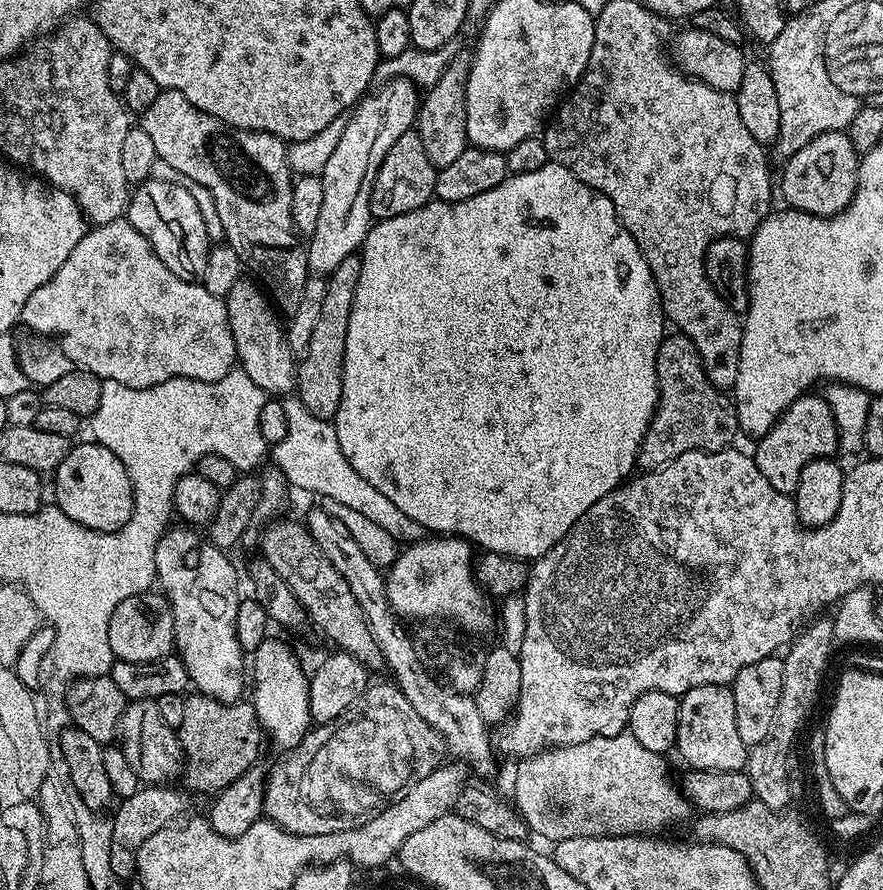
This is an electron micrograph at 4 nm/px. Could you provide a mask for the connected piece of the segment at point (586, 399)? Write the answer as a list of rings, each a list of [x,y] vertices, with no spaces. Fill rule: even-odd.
[[[549,162],[538,170],[510,174],[501,184],[482,194],[474,194],[474,198],[466,198],[462,202],[446,202],[433,198],[418,210],[398,214],[398,218],[375,221],[368,229],[358,255],[360,257],[360,277],[350,310],[350,326],[346,330],[342,402],[334,417],[338,443],[342,448],[342,453],[362,478],[366,478],[366,481],[370,482],[375,489],[386,494],[390,501],[394,502],[407,517],[420,523],[429,533],[467,540],[476,546],[481,544],[479,547],[485,552],[497,552],[525,562],[535,562],[539,556],[547,554],[580,521],[582,514],[586,514],[586,510],[590,510],[590,506],[594,506],[594,502],[606,498],[606,494],[621,487],[633,475],[640,455],[640,443],[646,430],[652,425],[653,414],[656,413],[656,404],[660,400],[660,385],[656,382],[656,359],[658,358],[658,346],[666,335],[666,317],[664,306],[660,303],[658,286],[650,274],[650,266],[646,266],[646,258],[642,254],[642,250],[638,250],[638,242],[634,242],[632,235],[625,230],[614,210],[614,202],[610,202],[610,198],[606,198],[606,194],[602,194],[586,182],[582,182],[570,170],[566,170],[566,166]]]

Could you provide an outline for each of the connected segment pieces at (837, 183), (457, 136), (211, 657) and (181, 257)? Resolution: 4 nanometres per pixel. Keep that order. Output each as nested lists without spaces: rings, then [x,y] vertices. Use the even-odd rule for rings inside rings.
[[[847,131],[819,132],[806,146],[798,149],[789,160],[783,161],[784,173],[778,176],[778,192],[784,195],[789,209],[809,212],[815,216],[837,216],[856,195],[856,175],[860,169],[861,157],[852,145],[851,135]]]
[[[453,55],[438,82],[423,93],[420,111],[416,114],[414,130],[422,138],[422,146],[426,146],[426,155],[437,170],[450,166],[450,162],[454,162],[458,154],[462,154],[470,146],[466,134],[466,82],[469,63],[467,55]]]
[[[179,526],[180,528],[169,527],[162,536],[156,542],[156,580],[158,581],[159,587],[166,590],[168,597],[168,604],[172,607],[172,617],[174,618],[174,634],[176,635],[176,642],[174,645],[175,655],[180,657],[180,661],[186,666],[188,671],[188,679],[191,687],[195,689],[201,696],[209,696],[215,700],[220,700],[224,704],[235,704],[241,699],[240,696],[244,692],[244,680],[246,684],[246,653],[240,648],[238,638],[234,634],[234,614],[238,610],[240,605],[241,597],[236,596],[236,568],[228,561],[229,553],[221,550],[212,543],[211,540],[205,538],[203,535],[200,536],[195,527],[192,526]]]
[[[149,178],[131,189],[126,209],[126,219],[150,242],[154,254],[178,278],[199,281],[206,270],[206,258],[210,241],[206,234],[206,222],[202,222],[202,210],[187,183],[174,180]]]

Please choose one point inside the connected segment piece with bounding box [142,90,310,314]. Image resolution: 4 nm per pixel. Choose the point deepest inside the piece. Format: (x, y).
(248, 175)

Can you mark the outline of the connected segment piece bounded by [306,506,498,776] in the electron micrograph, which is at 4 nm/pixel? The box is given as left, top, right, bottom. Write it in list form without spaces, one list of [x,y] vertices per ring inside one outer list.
[[[322,506],[309,510],[306,527],[314,542],[318,542],[322,554],[330,558],[330,566],[334,566],[334,570],[338,570],[338,574],[346,578],[346,586],[350,586],[350,594],[354,594],[358,606],[362,608],[362,614],[366,614],[366,626],[370,626],[370,634],[374,634],[374,642],[378,642],[378,650],[382,650],[387,671],[392,671],[391,679],[402,690],[402,694],[406,694],[410,706],[414,706],[418,715],[427,724],[434,726],[434,730],[438,730],[445,749],[451,755],[453,752],[456,755],[453,757],[459,763],[471,771],[473,768],[480,776],[490,775],[496,768],[498,756],[494,751],[493,733],[482,718],[482,713],[478,711],[475,695],[455,692],[453,688],[445,686],[420,661],[412,645],[412,636],[404,630],[401,617],[397,616],[388,601],[384,585],[385,573],[376,568],[374,562],[366,558],[366,554],[362,554],[358,542],[350,538],[350,530],[346,530],[346,526],[338,522],[338,518],[330,518],[330,514]]]

